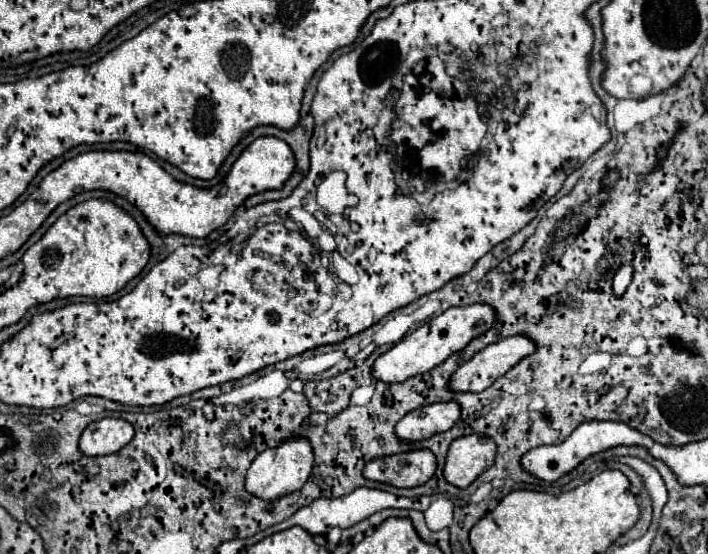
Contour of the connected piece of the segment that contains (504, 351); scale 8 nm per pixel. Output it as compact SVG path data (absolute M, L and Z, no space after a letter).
M508 336L496 344L476 352L464 362L450 378L450 390L454 392L482 392L514 368L522 358L536 352L536 344L528 336Z

